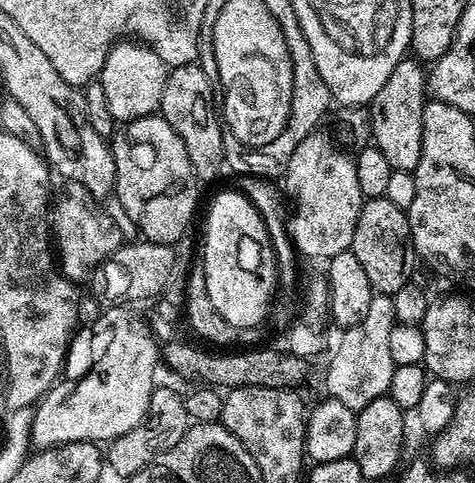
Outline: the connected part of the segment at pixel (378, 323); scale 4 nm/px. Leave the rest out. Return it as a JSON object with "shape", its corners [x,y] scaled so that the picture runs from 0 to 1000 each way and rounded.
{"shape":[[[787,611],[781,636],[773,636],[768,658],[720,687],[716,706],[707,708],[691,741],[693,766],[684,772],[684,801],[699,828],[722,834],[722,843],[758,851],[773,843],[773,834],[781,834],[781,826],[798,826],[817,816],[832,762],[823,739],[821,700],[834,665],[825,613]]]}

